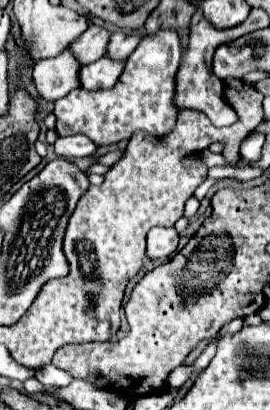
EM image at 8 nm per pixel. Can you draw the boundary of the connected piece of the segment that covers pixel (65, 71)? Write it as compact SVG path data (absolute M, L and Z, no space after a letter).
M67 52L37 62L33 66L33 82L39 96L47 102L55 102L67 96L79 86L79 68L81 66Z

